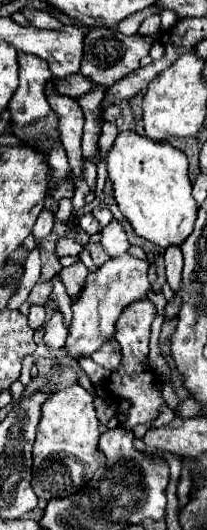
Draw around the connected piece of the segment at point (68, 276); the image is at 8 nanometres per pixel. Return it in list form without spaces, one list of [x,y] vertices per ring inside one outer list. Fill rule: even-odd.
[[[83,263],[63,267],[63,271],[59,273],[59,279],[65,285],[67,295],[71,297],[71,303],[75,303],[75,297],[79,295],[79,289],[83,289],[83,279],[85,277],[87,277],[87,267]]]

